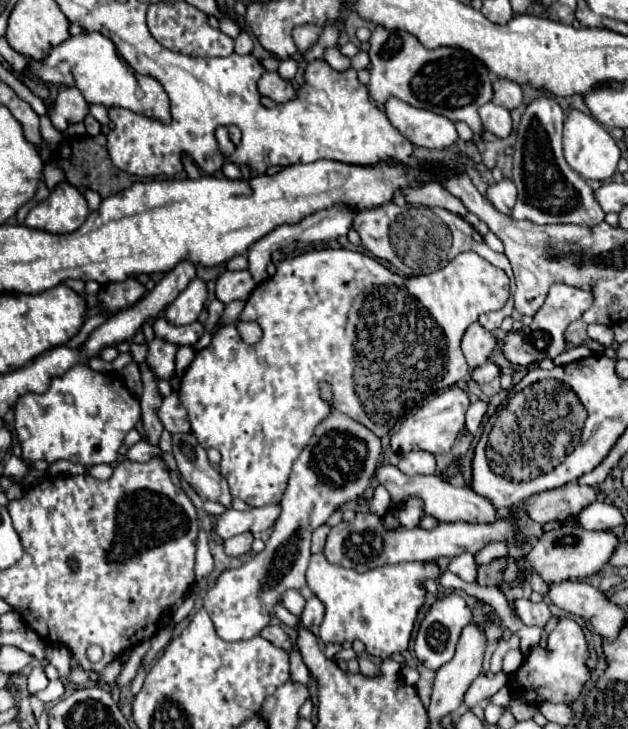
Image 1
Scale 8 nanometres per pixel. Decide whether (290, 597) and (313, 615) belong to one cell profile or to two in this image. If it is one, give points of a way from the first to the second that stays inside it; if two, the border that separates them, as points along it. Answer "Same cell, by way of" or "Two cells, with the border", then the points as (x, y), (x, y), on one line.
Two cells, with the border (299, 618), (299, 615), (303, 612), (304, 606), (306, 605), (306, 601)

